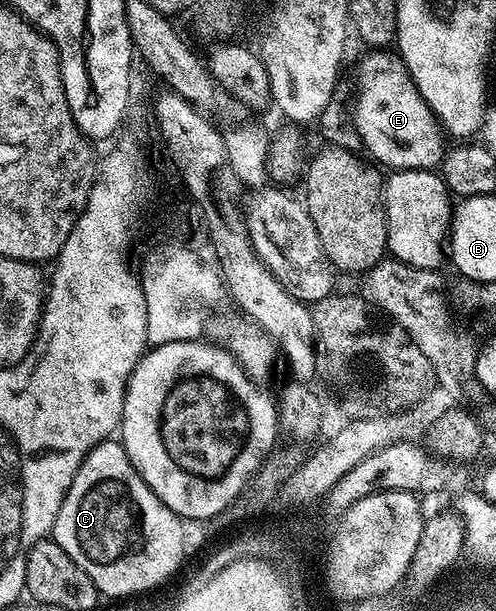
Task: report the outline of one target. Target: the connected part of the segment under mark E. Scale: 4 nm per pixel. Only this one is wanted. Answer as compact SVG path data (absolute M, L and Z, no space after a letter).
M373 48L368 51L369 55L362 60L357 66L357 86L355 82L355 100L357 96L357 103L351 106L351 113L354 124L357 126L358 136L361 137L362 147L367 151L369 149L368 157L372 159L374 163L380 164L382 167L390 166L388 169L390 171L396 172L398 170L433 170L434 167L442 161L443 155L447 149L447 143L441 139L441 130L443 134L443 126L439 121L433 110L425 103L423 96L415 88L415 84L411 80L411 76L407 72L407 68L401 63L400 57L396 53L390 52L385 48Z

